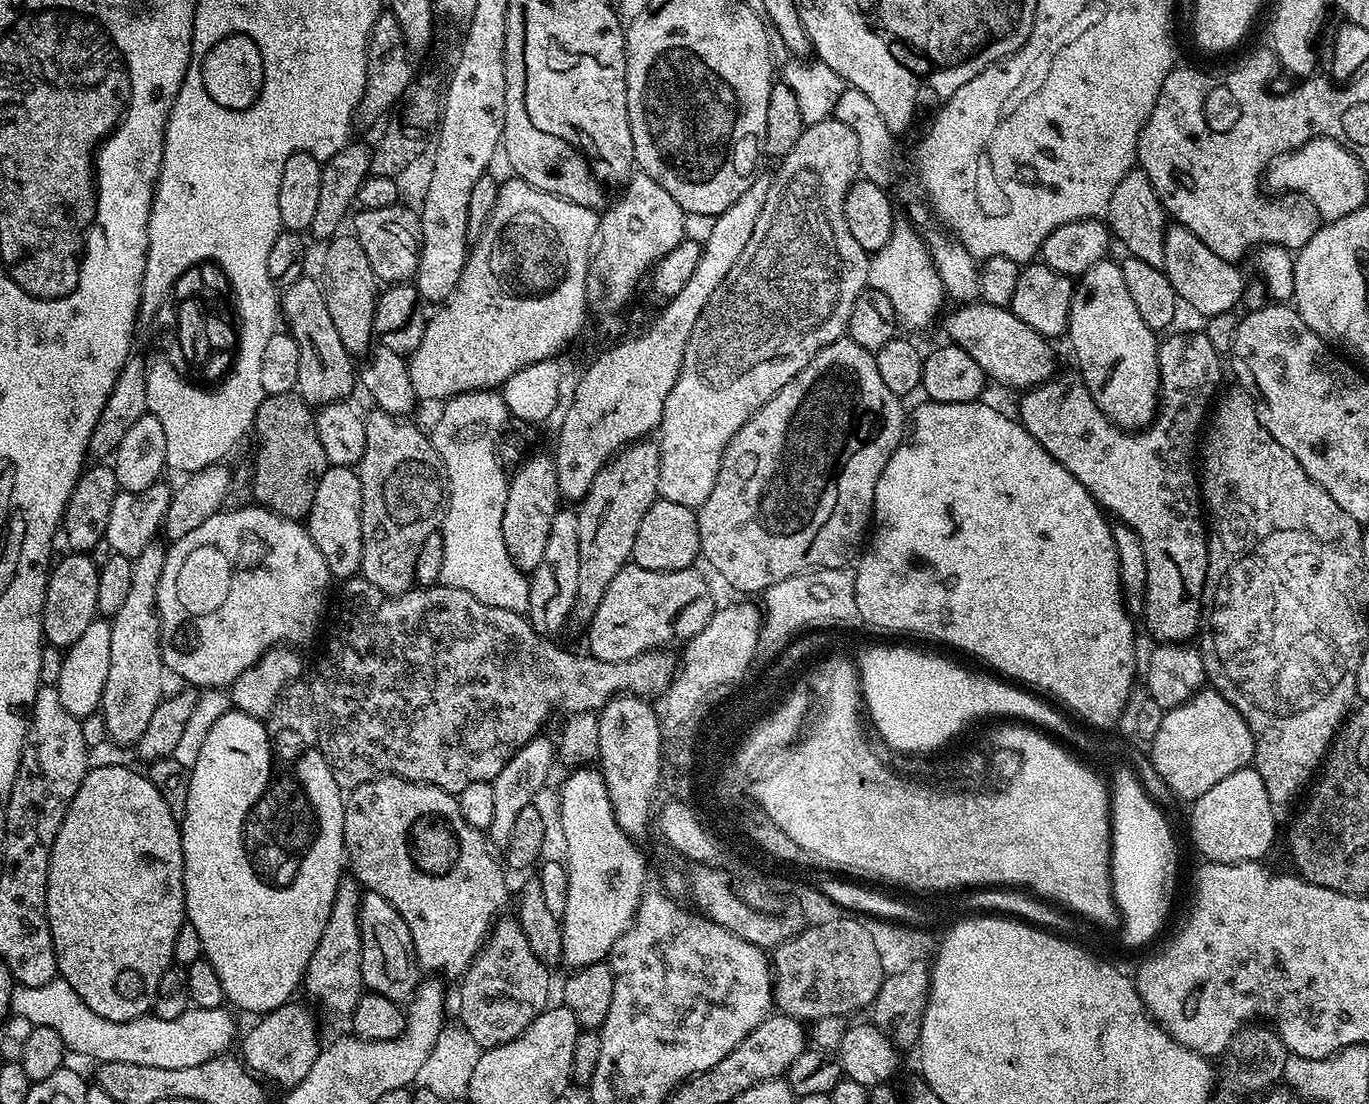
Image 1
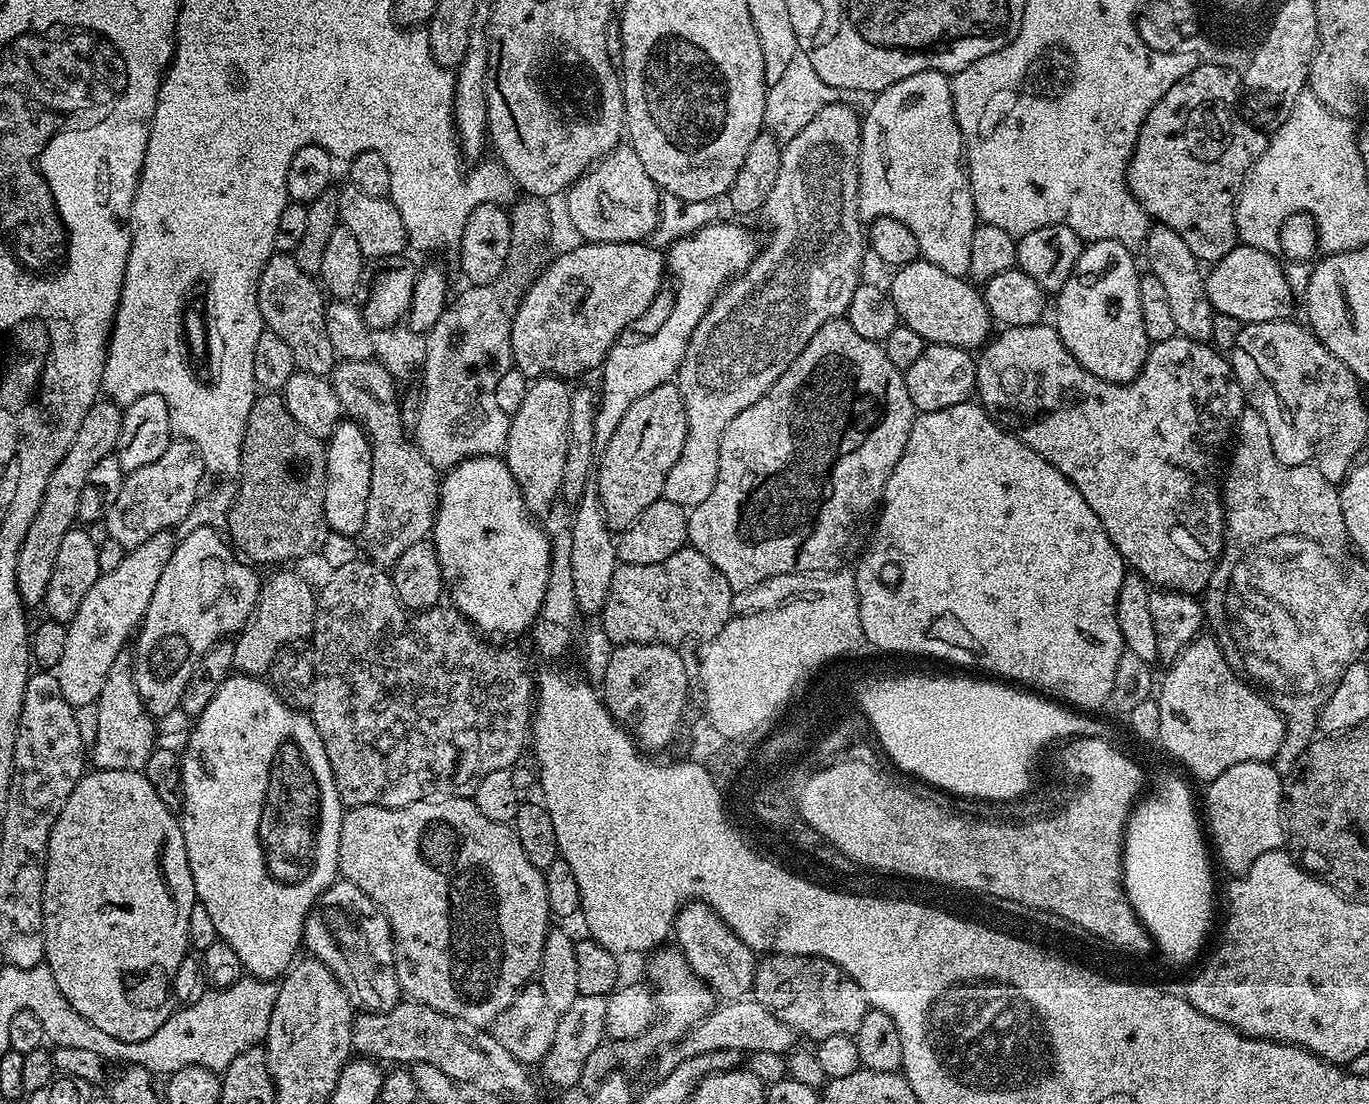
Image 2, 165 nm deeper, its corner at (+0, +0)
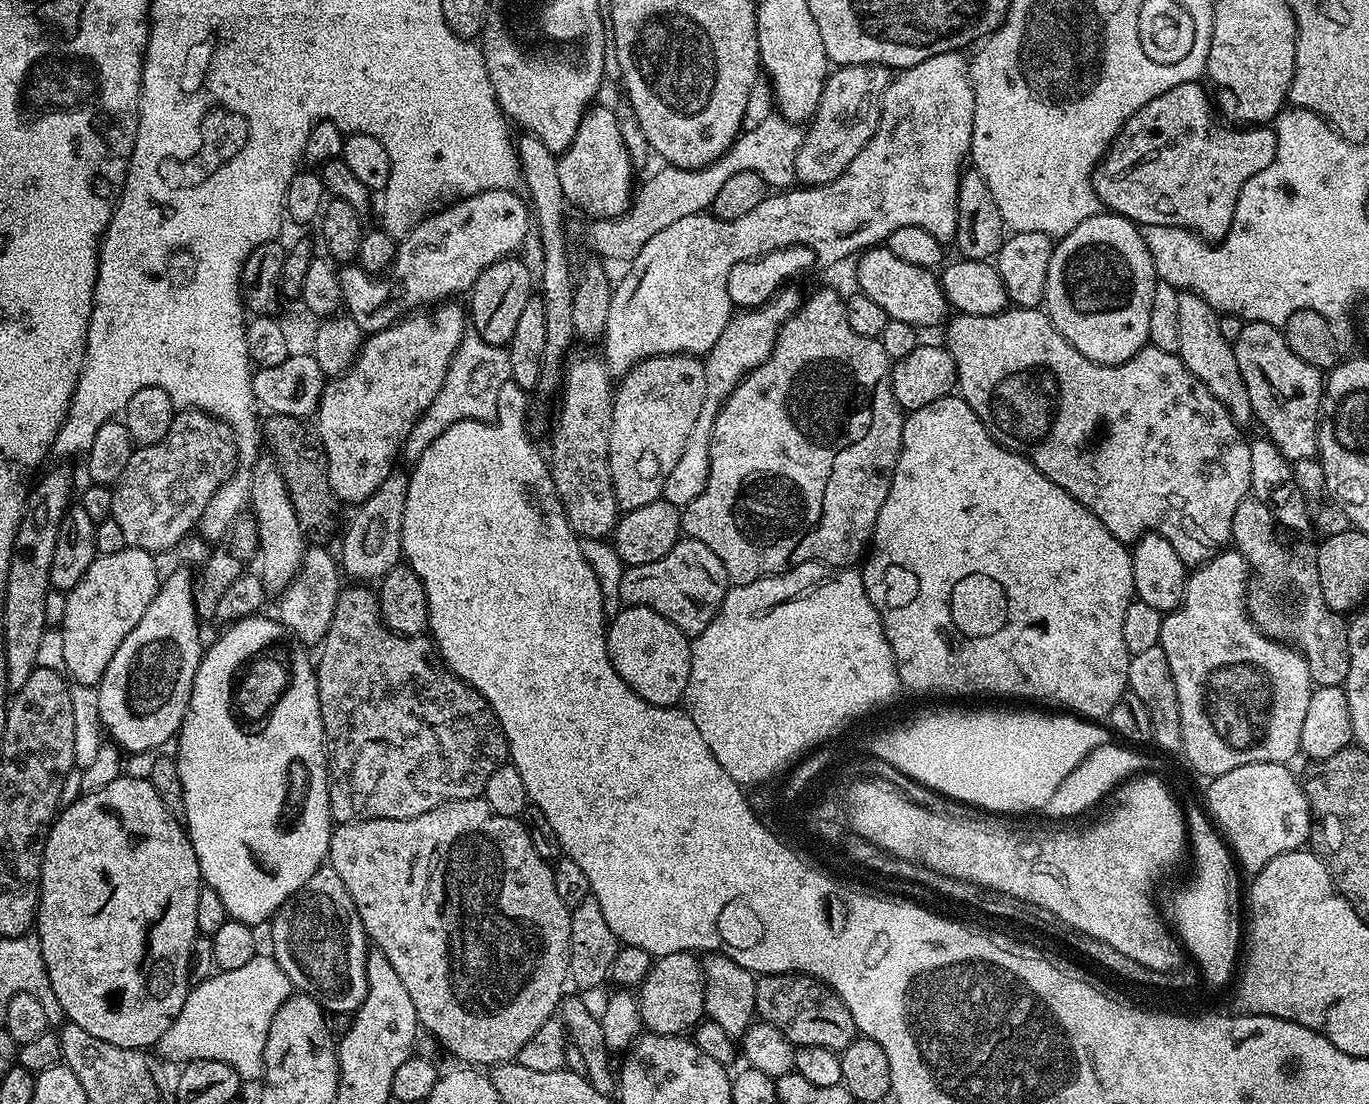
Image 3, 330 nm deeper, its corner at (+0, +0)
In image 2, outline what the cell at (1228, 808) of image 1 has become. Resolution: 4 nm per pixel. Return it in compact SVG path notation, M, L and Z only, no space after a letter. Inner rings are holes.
M1238 762L1238 766L1230 766L1226 774L1218 774L1218 778L1214 778L1207 785L1208 820L1206 816L1206 824L1210 829L1210 840L1218 860L1220 855L1221 862L1226 867L1233 868L1233 873L1242 874L1262 854L1285 847L1286 820L1282 815L1282 805L1286 800L1286 788L1283 783L1280 785L1280 780L1282 780L1281 773L1277 772L1271 763Z

